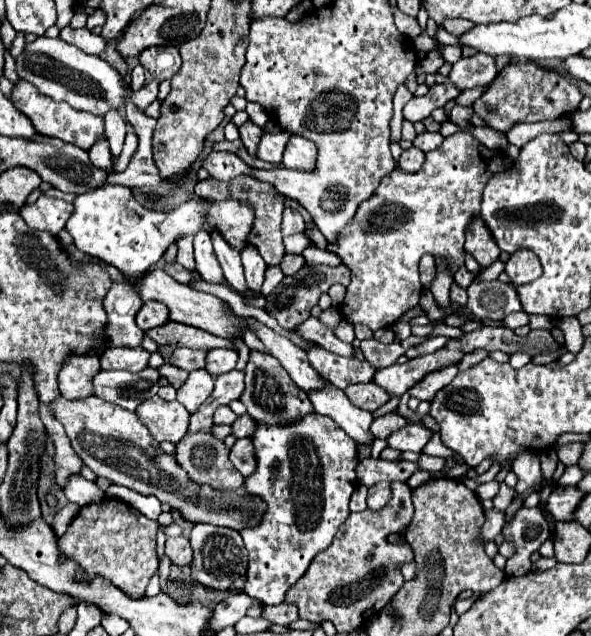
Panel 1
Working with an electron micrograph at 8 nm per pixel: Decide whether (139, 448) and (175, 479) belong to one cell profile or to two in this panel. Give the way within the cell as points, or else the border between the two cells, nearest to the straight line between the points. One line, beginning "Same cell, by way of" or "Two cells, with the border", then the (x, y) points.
Same cell, by way of (140, 459)

